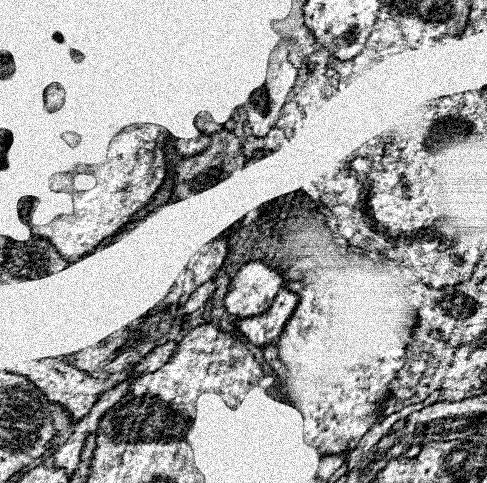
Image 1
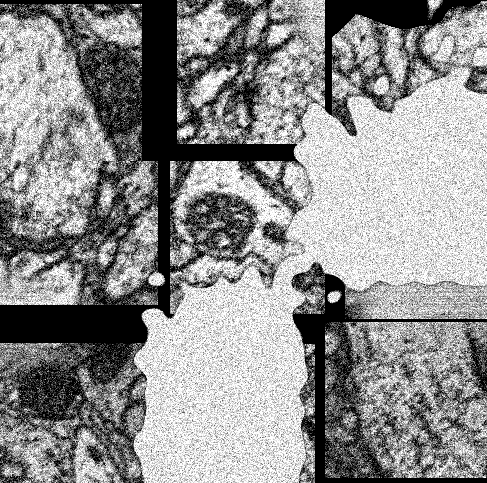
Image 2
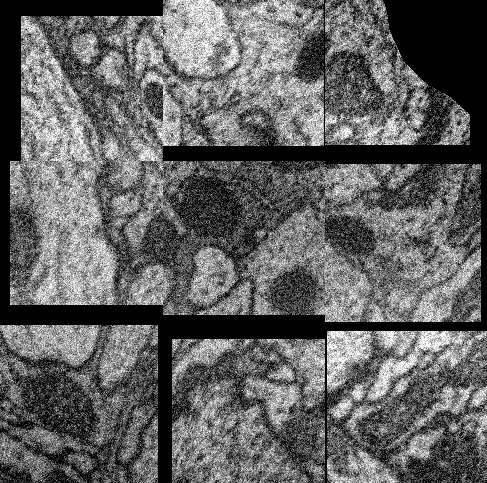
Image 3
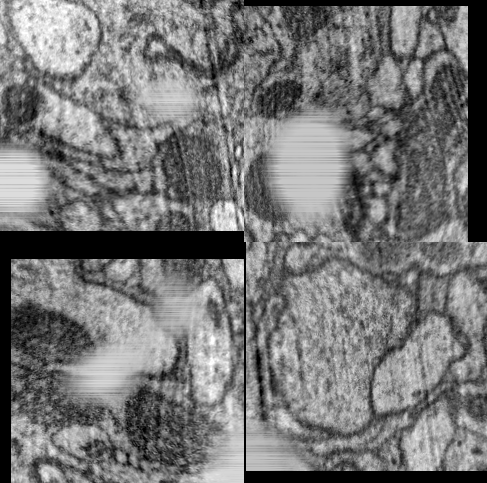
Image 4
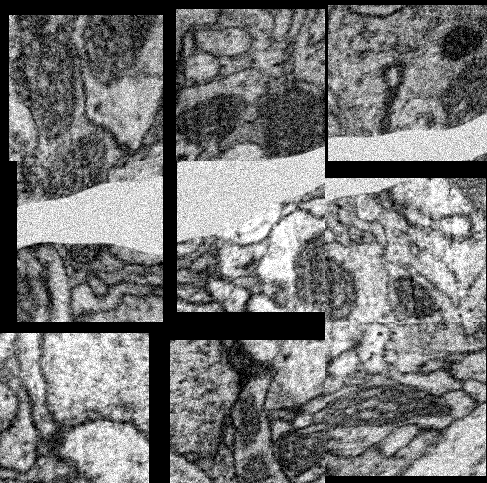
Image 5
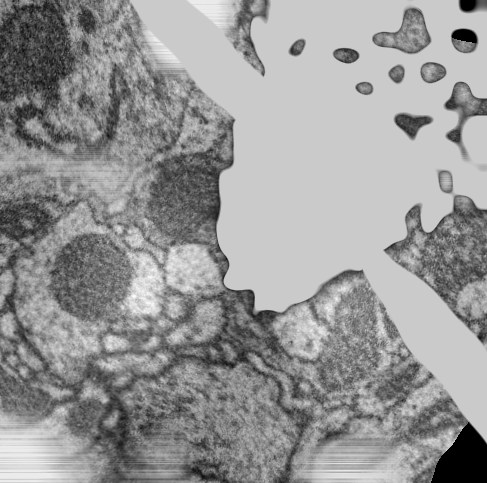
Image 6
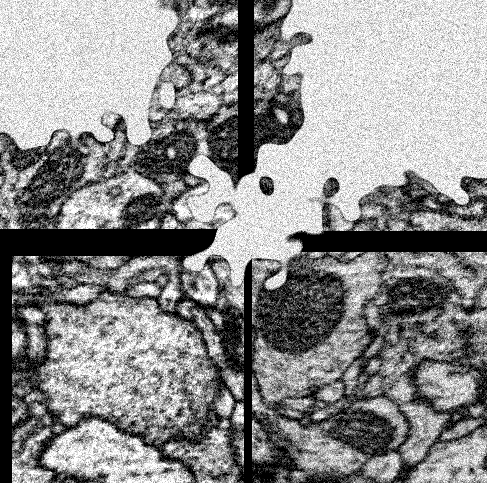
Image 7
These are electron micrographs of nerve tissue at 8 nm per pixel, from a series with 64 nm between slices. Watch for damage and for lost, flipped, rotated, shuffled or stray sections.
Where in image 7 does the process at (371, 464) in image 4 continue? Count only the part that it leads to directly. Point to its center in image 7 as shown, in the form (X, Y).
(18, 470)

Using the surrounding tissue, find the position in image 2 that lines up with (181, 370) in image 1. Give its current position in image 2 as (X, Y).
(73, 191)

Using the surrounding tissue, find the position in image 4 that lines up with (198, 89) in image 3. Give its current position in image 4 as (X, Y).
(90, 68)

